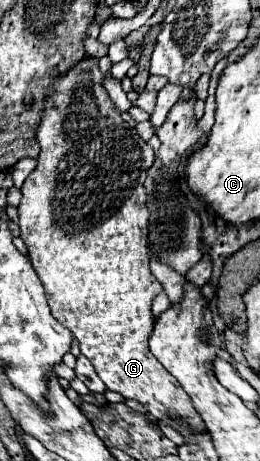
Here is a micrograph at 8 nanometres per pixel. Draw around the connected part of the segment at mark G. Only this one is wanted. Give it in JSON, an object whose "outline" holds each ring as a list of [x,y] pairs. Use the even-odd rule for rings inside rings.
{"outline":[[[86,56],[66,74],[52,80],[48,94],[44,96],[36,140],[42,150],[36,168],[22,186],[18,218],[20,238],[24,240],[30,262],[44,284],[52,316],[74,334],[80,342],[82,354],[92,362],[108,390],[122,394],[126,400],[144,404],[152,416],[178,430],[186,442],[202,436],[206,426],[198,410],[192,406],[190,396],[148,350],[148,338],[154,326],[152,300],[162,292],[162,284],[150,272],[146,242],[148,210],[144,180],[146,170],[154,162],[154,150],[120,118],[120,112],[110,102],[102,86],[98,58]]]}

